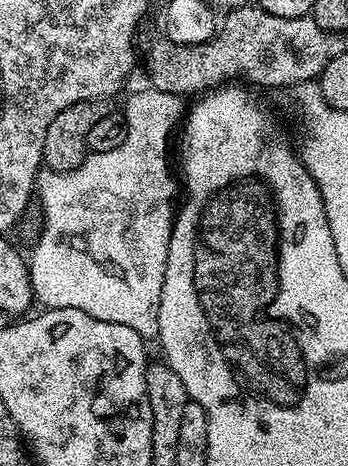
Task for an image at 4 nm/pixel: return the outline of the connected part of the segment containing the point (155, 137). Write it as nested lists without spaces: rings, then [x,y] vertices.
[[[153,88],[130,95],[128,107],[122,110],[128,131],[118,148],[89,153],[83,164],[73,170],[53,172],[44,168],[37,174],[34,194],[38,202],[40,198],[44,227],[32,250],[32,258],[30,254],[30,273],[32,293],[41,307],[78,308],[98,320],[126,324],[126,328],[134,328],[145,340],[157,337],[166,256],[178,209],[178,178],[168,167],[168,133],[181,125],[186,106],[180,102],[183,102],[181,95]]]

